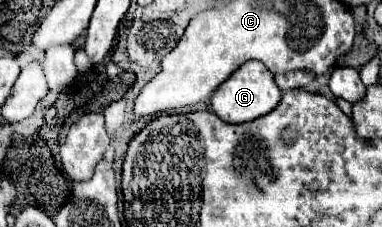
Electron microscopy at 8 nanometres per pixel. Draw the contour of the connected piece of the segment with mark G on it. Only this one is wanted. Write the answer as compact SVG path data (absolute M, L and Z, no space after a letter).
M249 61L241 65L241 69L237 69L237 73L233 73L233 77L229 77L229 81L225 81L225 85L217 89L217 93L213 93L211 107L225 123L247 123L273 111L279 101L281 89L277 89L277 83L269 69L265 69L265 65L261 65L259 61Z

